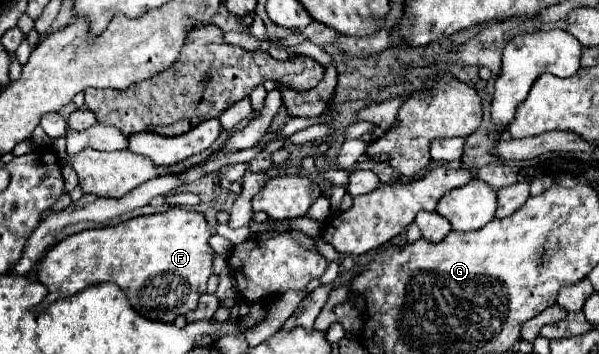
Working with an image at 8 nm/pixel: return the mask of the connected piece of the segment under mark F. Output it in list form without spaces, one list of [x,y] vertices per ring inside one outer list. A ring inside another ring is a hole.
[[[181,206],[169,208],[167,212],[153,214],[153,216],[137,216],[117,226],[97,228],[97,230],[83,230],[61,240],[53,246],[39,264],[39,282],[49,288],[47,298],[41,302],[39,310],[45,310],[57,298],[69,298],[87,286],[99,282],[115,282],[121,286],[131,300],[133,308],[143,314],[145,318],[159,320],[159,322],[173,322],[177,316],[185,316],[187,312],[195,310],[197,298],[207,290],[207,280],[213,274],[213,248],[209,246],[211,226],[207,224],[205,216]]]

